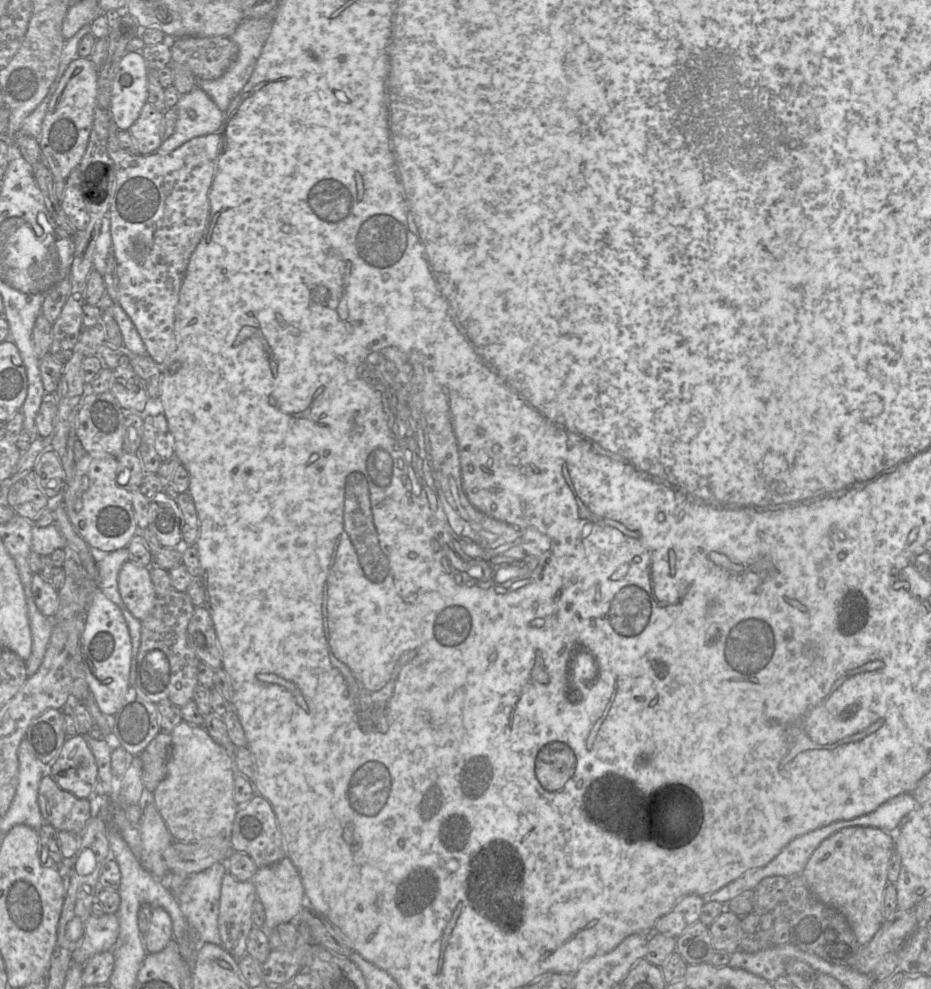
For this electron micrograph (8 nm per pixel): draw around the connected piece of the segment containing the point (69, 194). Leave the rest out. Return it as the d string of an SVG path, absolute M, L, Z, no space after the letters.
M78 168L74 169L66 179L66 190L61 207L75 231L87 228L90 217L84 199L81 173Z

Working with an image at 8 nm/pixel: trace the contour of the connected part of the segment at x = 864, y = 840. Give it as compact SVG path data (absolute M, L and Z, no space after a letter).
M868 826L844 828L815 850L802 872L811 892L823 903L845 915L861 946L874 937L884 921L884 893L889 883L889 862L895 849L894 833Z

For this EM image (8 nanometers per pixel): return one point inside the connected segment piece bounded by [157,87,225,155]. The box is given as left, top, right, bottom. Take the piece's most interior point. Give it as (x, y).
(198, 115)

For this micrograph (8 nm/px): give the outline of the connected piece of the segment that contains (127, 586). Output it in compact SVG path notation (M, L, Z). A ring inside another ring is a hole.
M126 561L118 575L118 589L125 606L136 619L143 621L151 613L157 595L149 567Z

